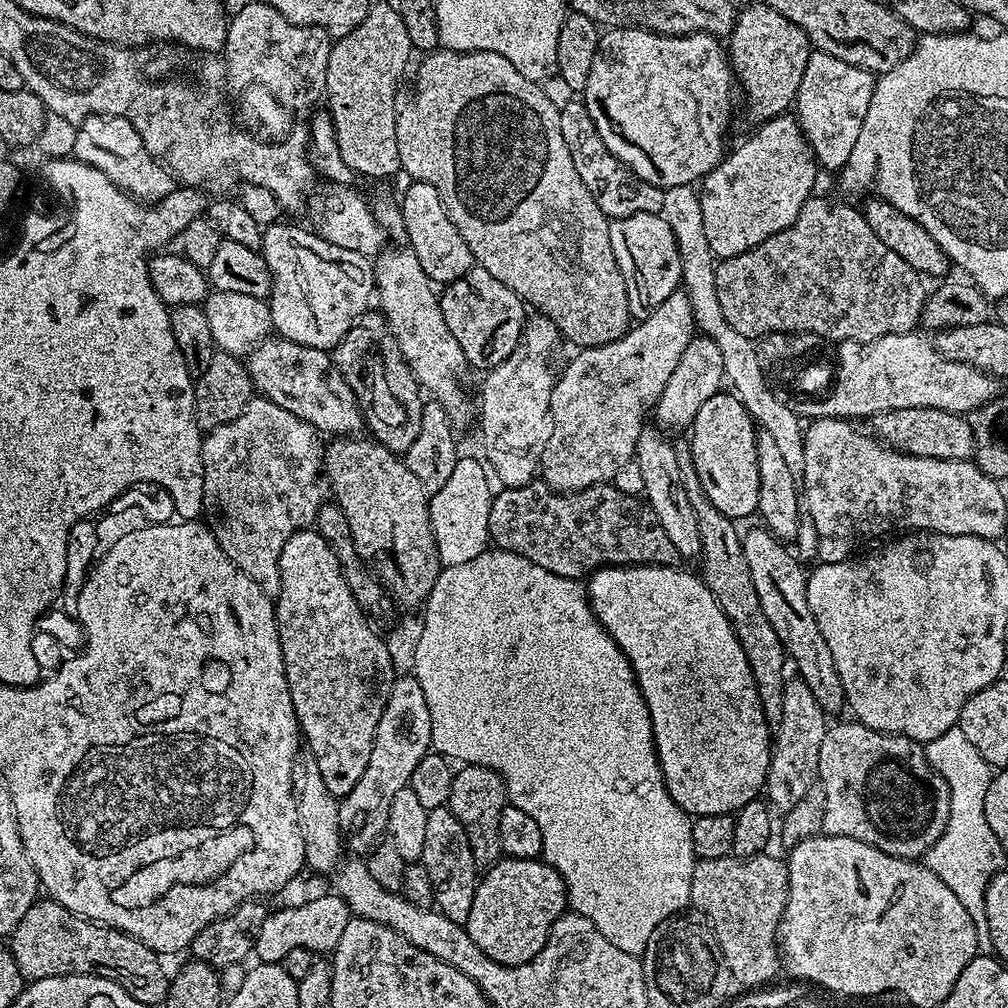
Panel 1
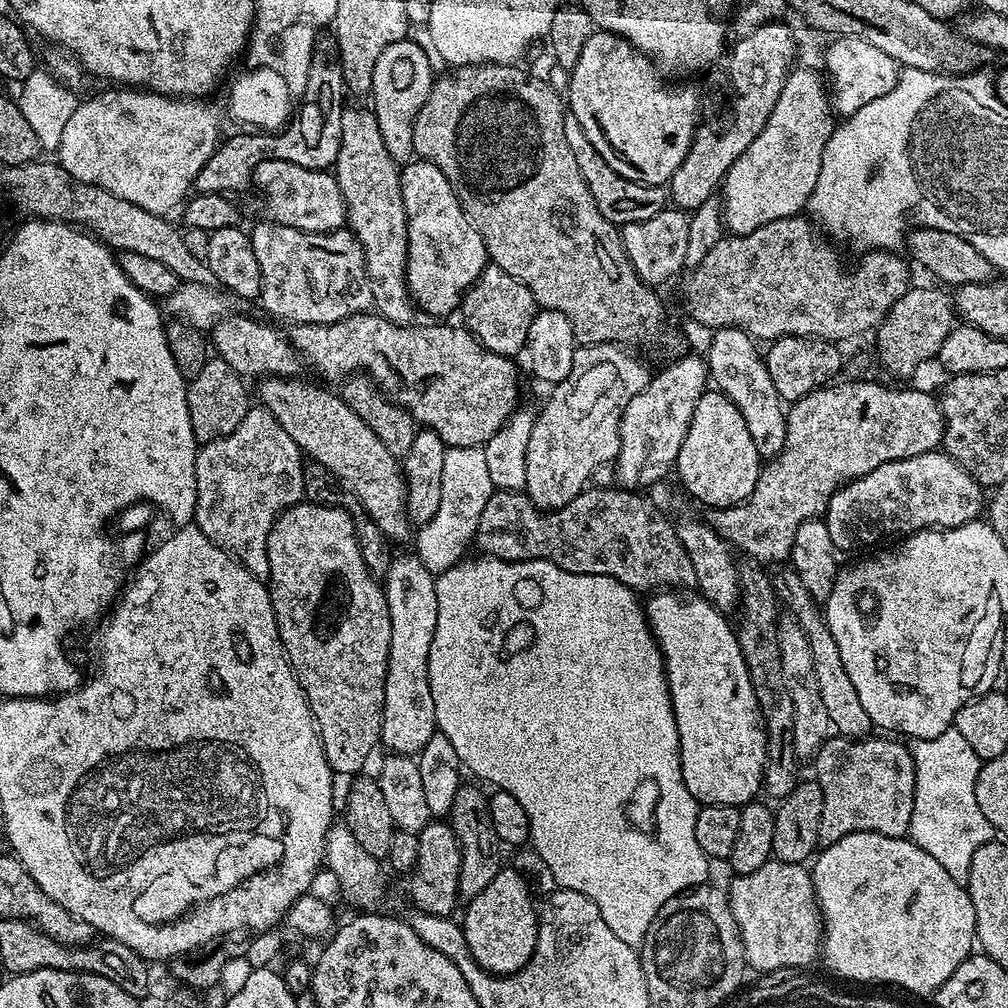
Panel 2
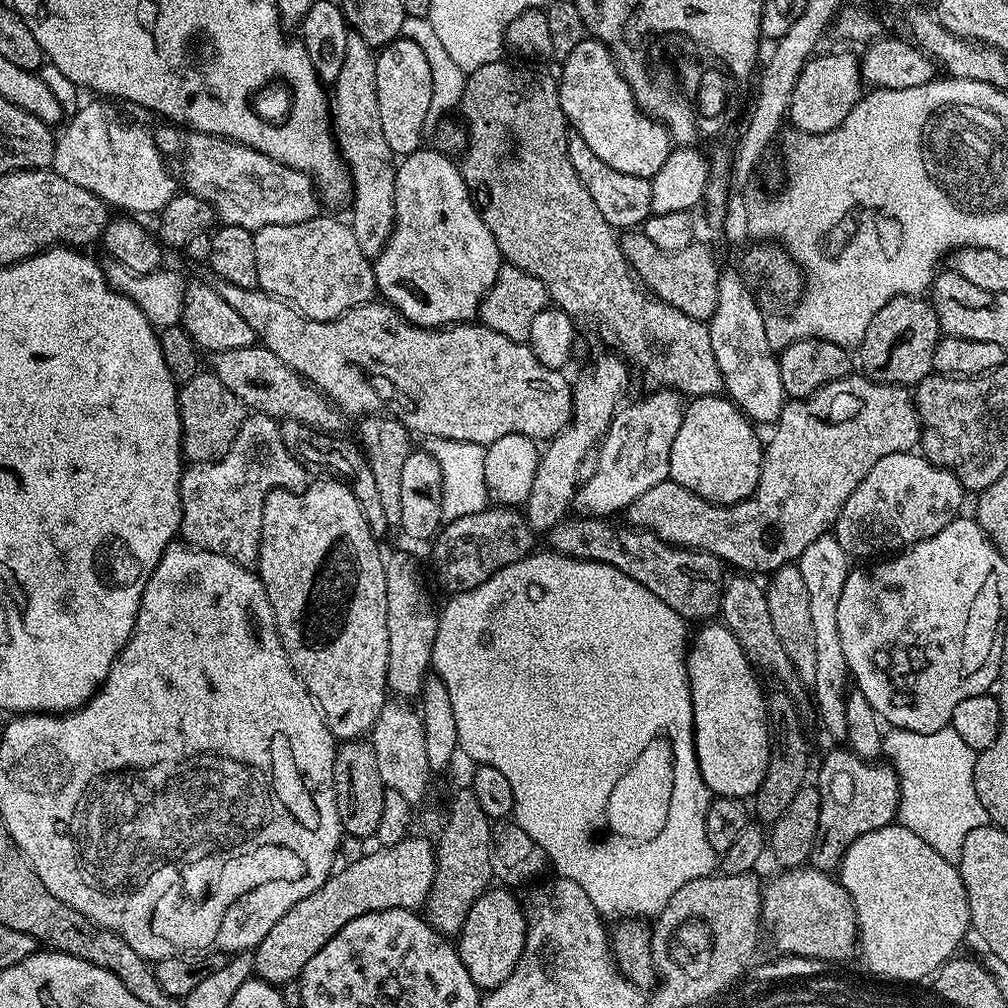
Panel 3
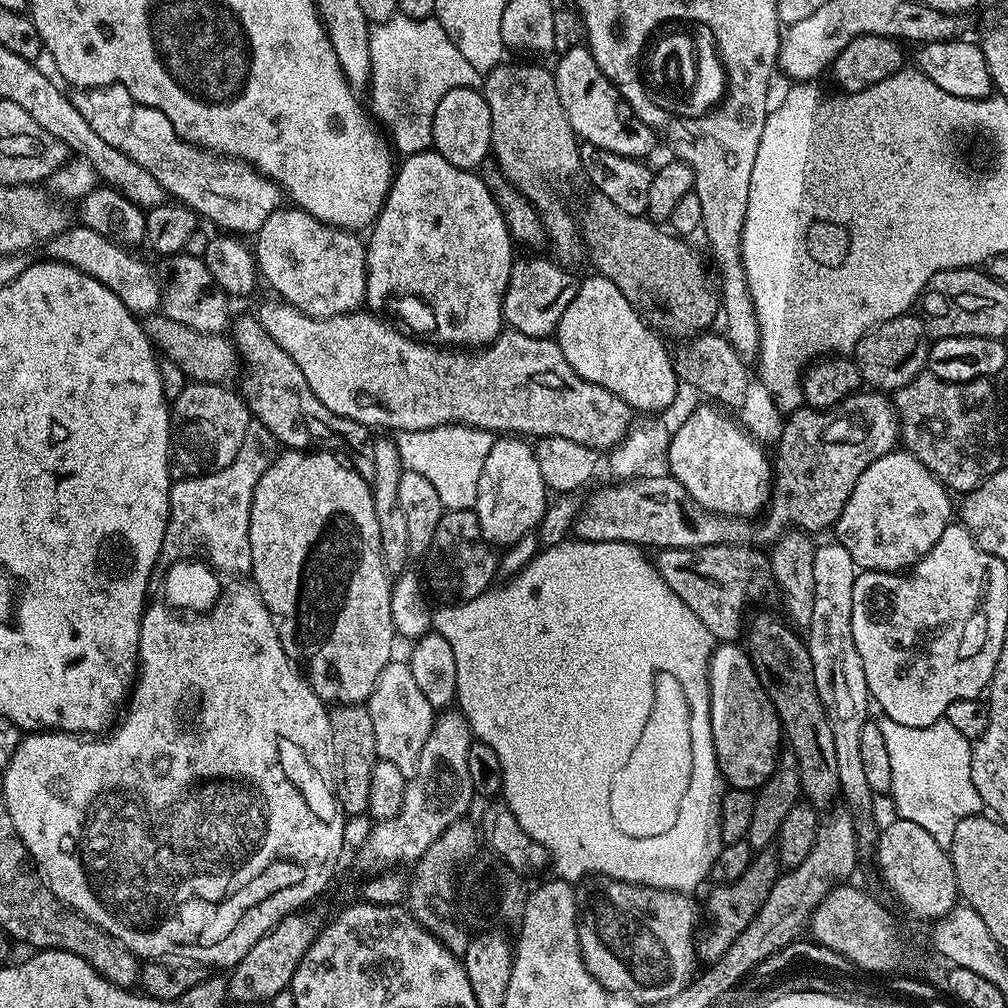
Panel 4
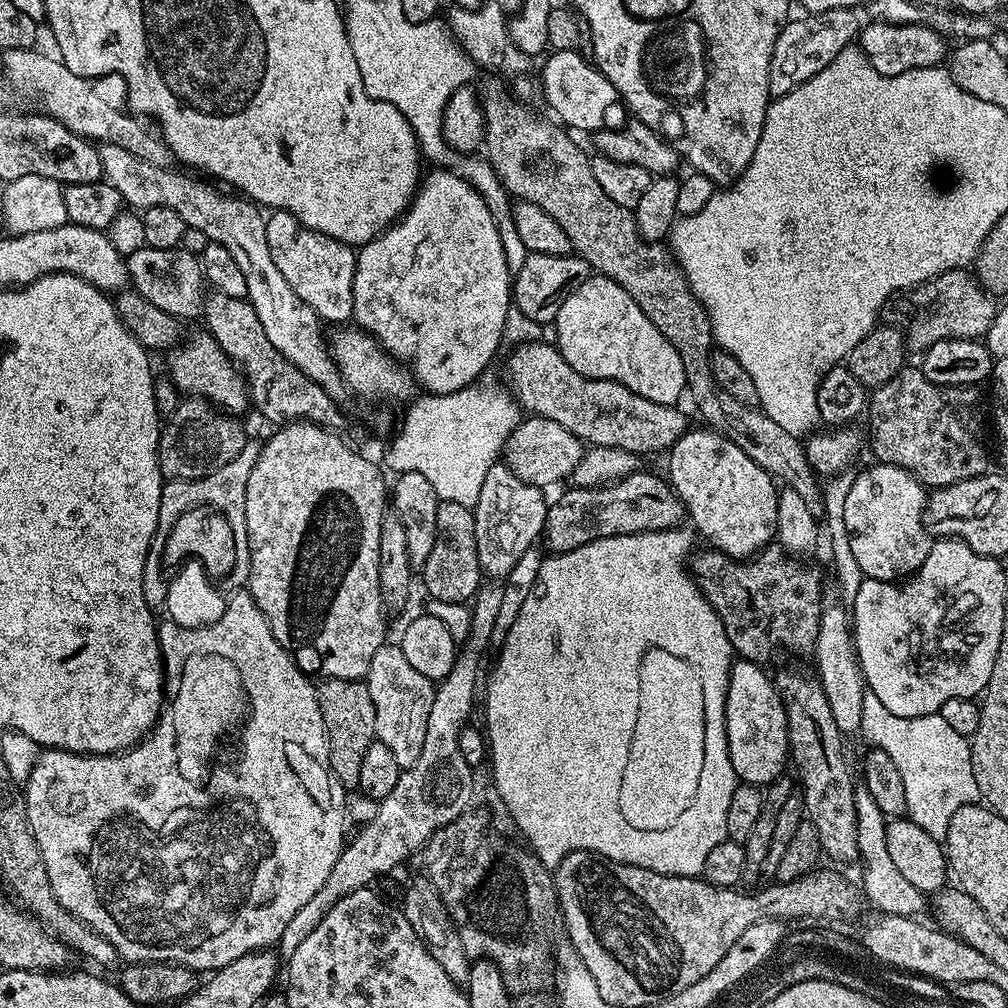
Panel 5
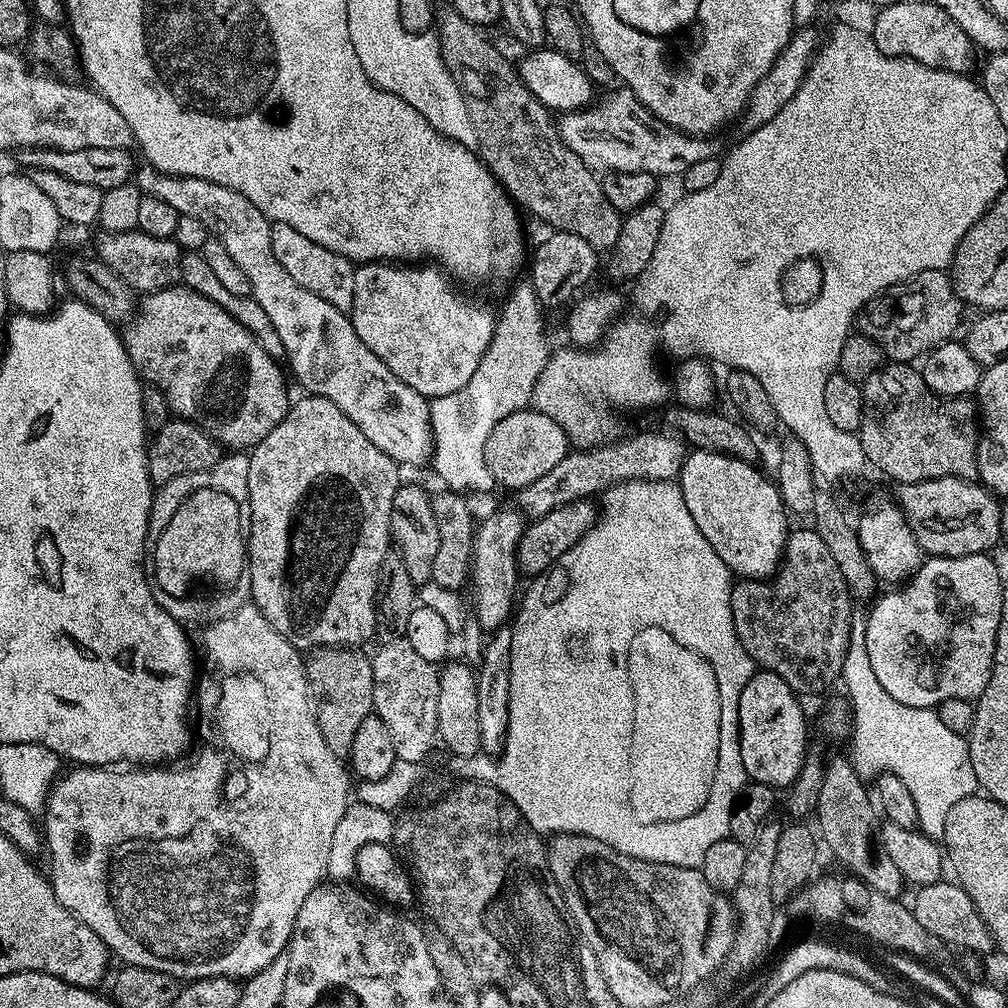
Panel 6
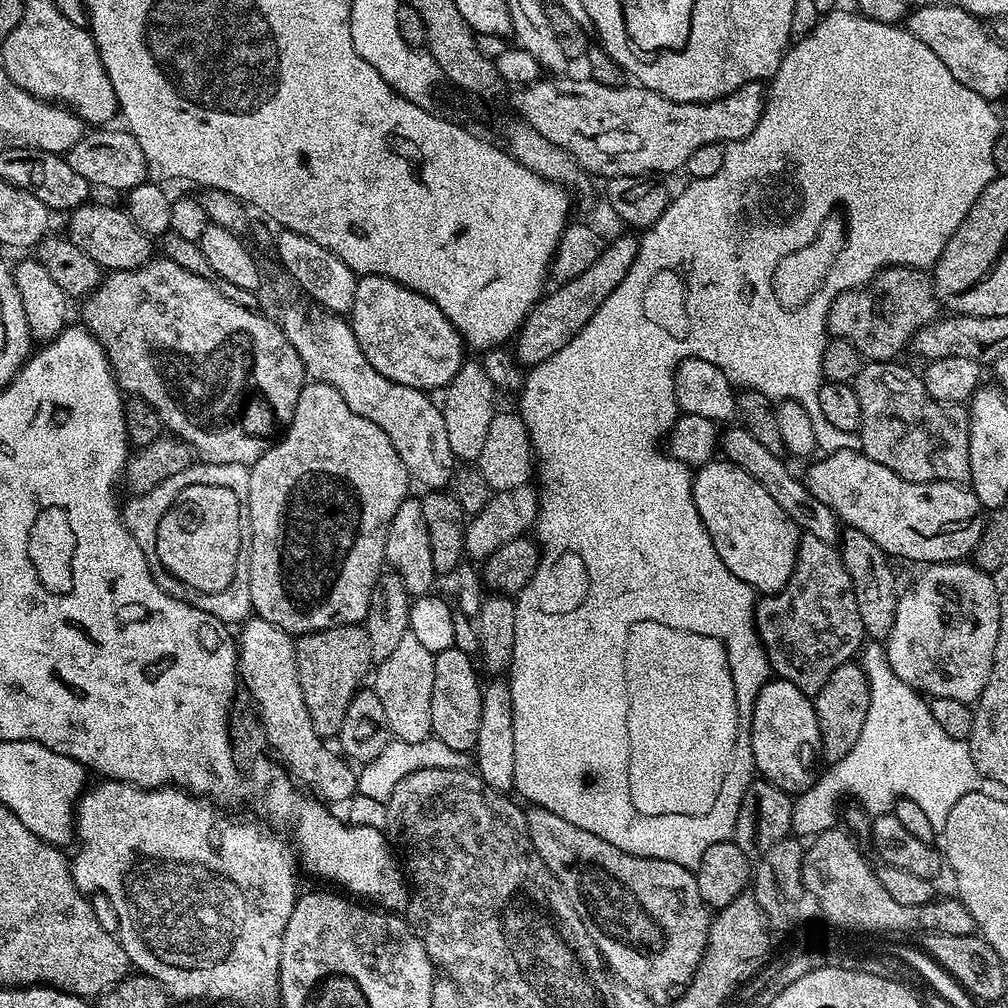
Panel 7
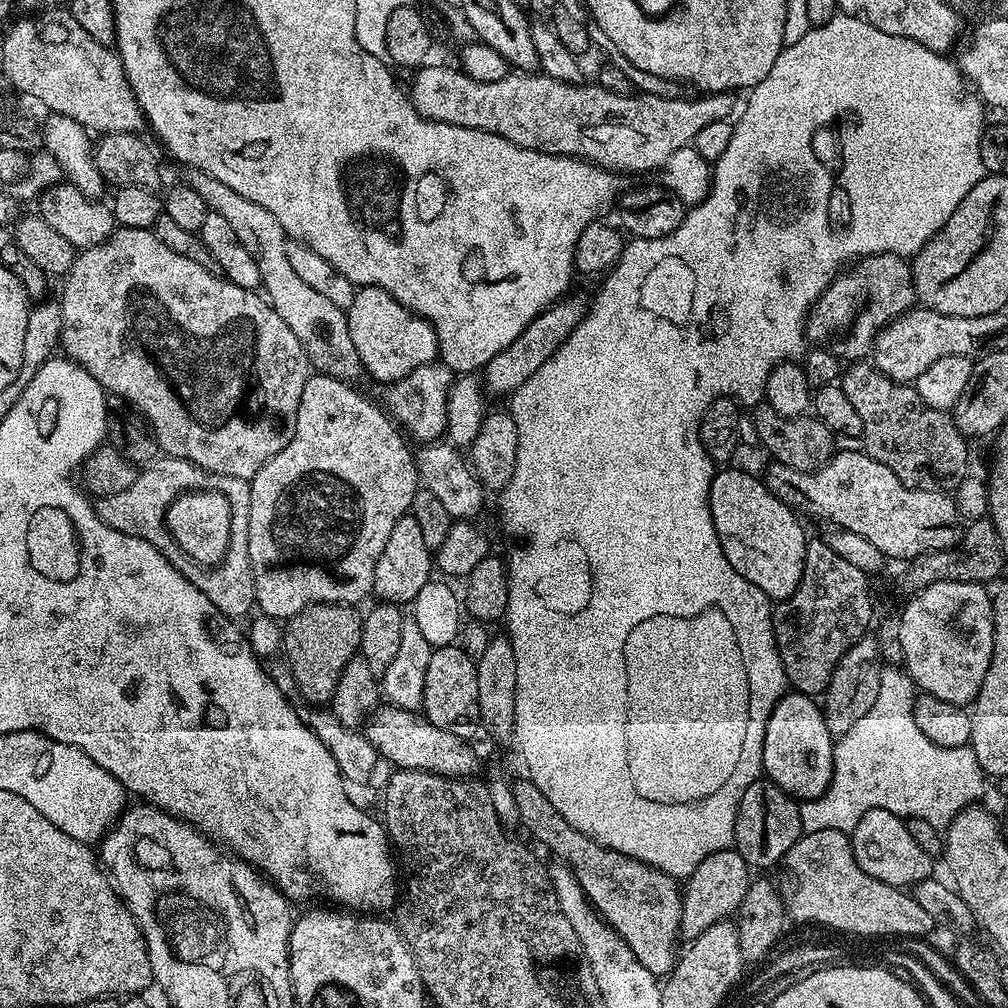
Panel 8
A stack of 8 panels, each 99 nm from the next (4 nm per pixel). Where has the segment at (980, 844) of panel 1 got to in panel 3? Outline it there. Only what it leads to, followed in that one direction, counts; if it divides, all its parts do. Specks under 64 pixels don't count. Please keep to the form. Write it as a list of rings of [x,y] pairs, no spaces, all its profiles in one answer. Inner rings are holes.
[[[949,726],[942,730],[934,730],[934,734],[918,734],[901,728],[885,731],[883,755],[896,772],[900,783],[899,824],[914,830],[914,834],[918,834],[922,842],[927,842],[931,848],[938,850],[942,858],[956,862],[962,854],[963,842],[970,830],[989,823],[986,810],[982,802],[978,802],[978,794],[972,785],[977,753],[972,752],[970,746],[966,746],[962,737]]]

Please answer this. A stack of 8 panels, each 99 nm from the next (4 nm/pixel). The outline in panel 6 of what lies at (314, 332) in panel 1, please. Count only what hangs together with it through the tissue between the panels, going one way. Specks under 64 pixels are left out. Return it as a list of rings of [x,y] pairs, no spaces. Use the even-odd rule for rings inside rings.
[[[273,224],[272,241],[274,242],[274,258],[282,262],[282,270],[302,286],[302,290],[310,290],[310,294],[318,294],[330,306],[338,310],[351,313],[354,302],[354,274],[356,268],[353,261],[345,256],[334,254],[334,250],[326,250],[326,246],[318,246],[318,242],[310,242],[310,238],[298,234],[294,226],[285,224]]]

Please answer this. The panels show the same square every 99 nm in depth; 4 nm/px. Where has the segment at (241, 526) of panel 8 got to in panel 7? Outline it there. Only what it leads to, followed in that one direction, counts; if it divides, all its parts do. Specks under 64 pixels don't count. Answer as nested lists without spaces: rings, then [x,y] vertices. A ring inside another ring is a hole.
[[[193,462],[186,470],[181,470],[178,474],[170,474],[164,482],[158,482],[154,490],[150,490],[141,496],[133,495],[132,500],[123,501],[122,515],[124,517],[124,528],[132,535],[134,542],[145,554],[151,553],[155,546],[155,538],[158,534],[159,523],[162,522],[163,515],[170,510],[171,504],[178,494],[182,493],[191,484],[206,483],[210,486],[229,487],[234,492],[236,498],[241,502],[247,501],[250,494],[250,474],[247,464],[210,464],[207,462]]]

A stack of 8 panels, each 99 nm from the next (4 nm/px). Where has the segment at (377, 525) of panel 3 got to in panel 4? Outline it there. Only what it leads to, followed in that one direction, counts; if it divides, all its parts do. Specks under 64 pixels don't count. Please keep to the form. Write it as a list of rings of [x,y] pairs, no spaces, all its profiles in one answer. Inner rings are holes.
[[[255,315],[240,316],[231,321],[230,339],[240,355],[242,380],[244,376],[243,395],[248,402],[255,420],[262,422],[266,430],[270,430],[277,445],[288,450],[323,450],[334,452],[343,458],[363,480],[374,478],[374,432],[362,422],[354,422],[354,418],[342,418],[334,414],[334,410],[326,410],[318,398],[314,398],[314,390],[310,390],[310,382],[302,370],[298,370],[294,358],[278,346],[262,330],[259,319]]]

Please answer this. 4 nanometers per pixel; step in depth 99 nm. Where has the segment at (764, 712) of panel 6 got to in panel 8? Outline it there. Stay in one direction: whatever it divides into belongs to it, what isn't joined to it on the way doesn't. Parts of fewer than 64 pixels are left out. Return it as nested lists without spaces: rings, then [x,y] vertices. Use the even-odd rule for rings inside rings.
[[[795,690],[785,691],[766,722],[763,758],[763,775],[774,781],[787,796],[803,802],[818,798],[827,790],[836,765],[836,749],[834,738],[824,721],[823,707],[813,697],[805,696],[803,692]]]

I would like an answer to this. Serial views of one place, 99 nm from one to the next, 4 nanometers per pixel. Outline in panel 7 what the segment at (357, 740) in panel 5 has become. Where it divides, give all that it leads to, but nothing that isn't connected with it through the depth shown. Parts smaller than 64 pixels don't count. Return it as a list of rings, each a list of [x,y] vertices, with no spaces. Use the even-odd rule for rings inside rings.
[[[343,624],[337,628],[327,628],[321,632],[312,632],[308,636],[299,637],[295,645],[298,682],[302,686],[302,698],[306,702],[306,710],[310,710],[310,722],[314,722],[314,730],[321,738],[339,737],[342,718],[346,718],[346,706],[350,706],[354,694],[360,691],[374,664],[370,654],[368,632],[360,624]]]

